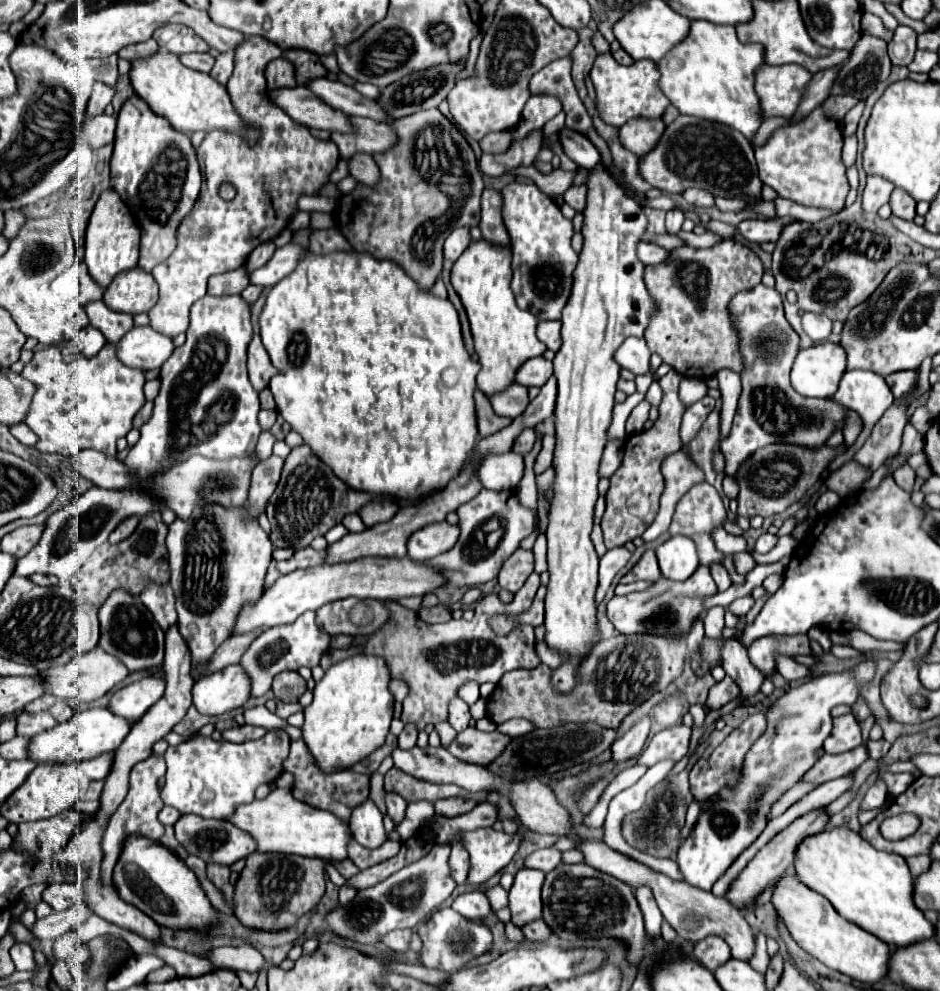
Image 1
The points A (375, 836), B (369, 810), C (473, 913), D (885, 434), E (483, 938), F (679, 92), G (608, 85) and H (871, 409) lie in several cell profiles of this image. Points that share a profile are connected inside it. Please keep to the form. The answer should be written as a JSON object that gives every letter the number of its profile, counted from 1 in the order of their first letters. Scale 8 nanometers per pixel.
{"A":1,"B":1,"C":2,"D":3,"E":4,"F":5,"G":6,"H":7}

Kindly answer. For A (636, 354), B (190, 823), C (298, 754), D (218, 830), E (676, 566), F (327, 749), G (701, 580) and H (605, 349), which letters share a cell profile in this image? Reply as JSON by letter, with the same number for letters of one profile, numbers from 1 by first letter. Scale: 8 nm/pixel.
{"A":1,"B":2,"C":3,"D":2,"E":4,"F":5,"G":6,"H":7}

